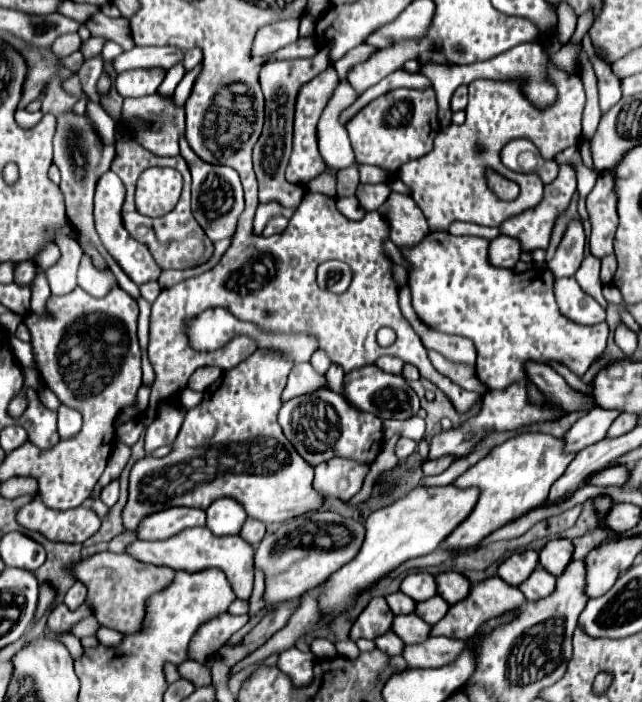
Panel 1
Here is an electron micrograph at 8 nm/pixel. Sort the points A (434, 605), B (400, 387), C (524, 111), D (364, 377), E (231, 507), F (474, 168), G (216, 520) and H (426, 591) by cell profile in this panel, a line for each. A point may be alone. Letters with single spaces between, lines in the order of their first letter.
A
B D
C F
E G
H

